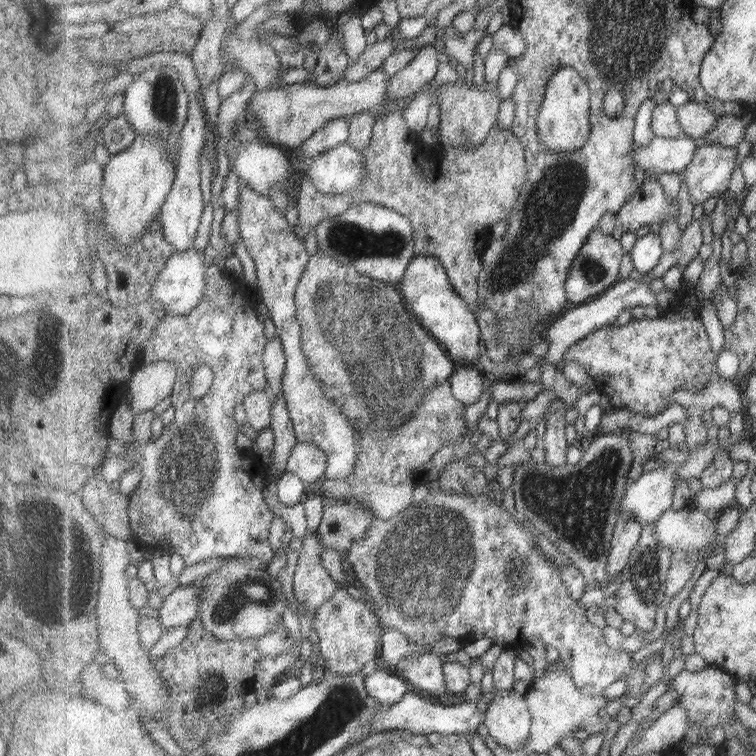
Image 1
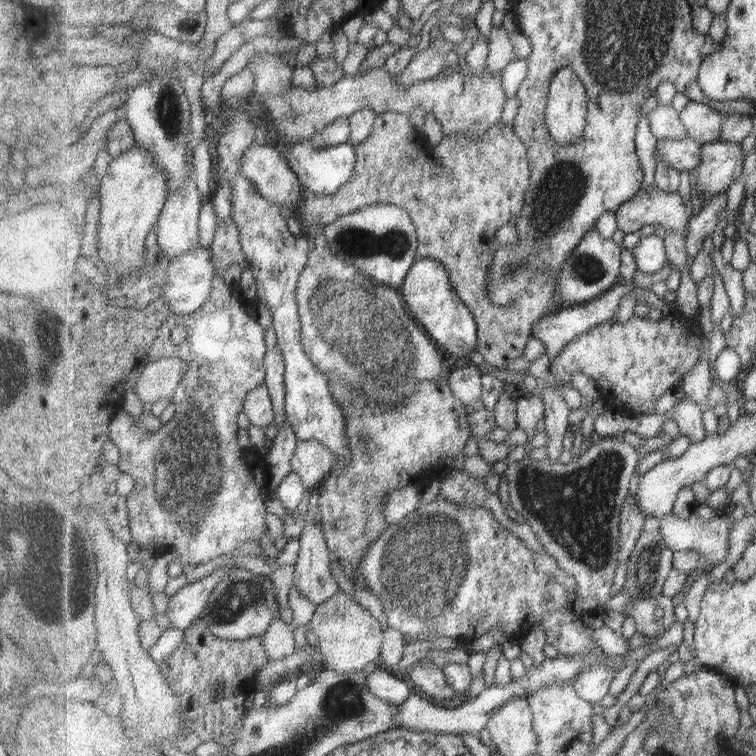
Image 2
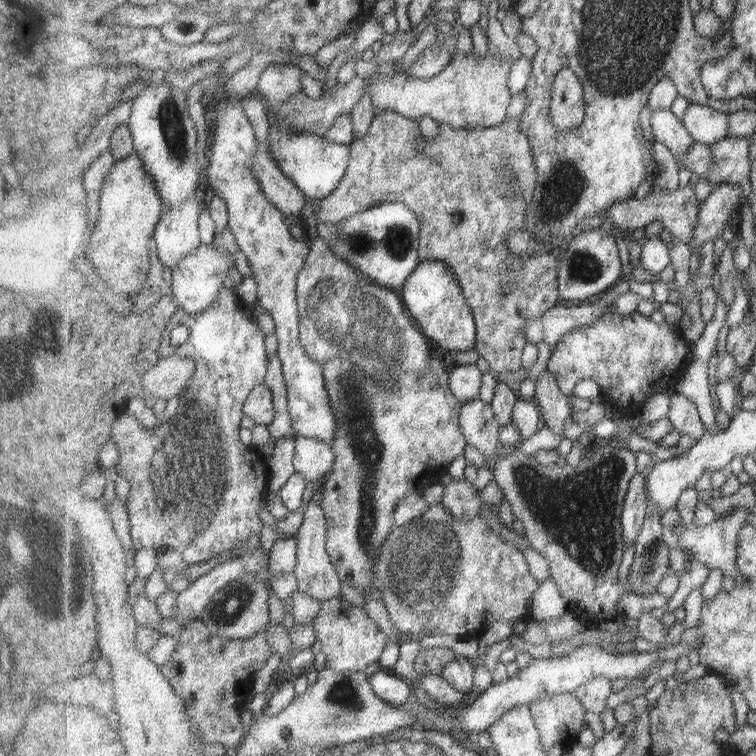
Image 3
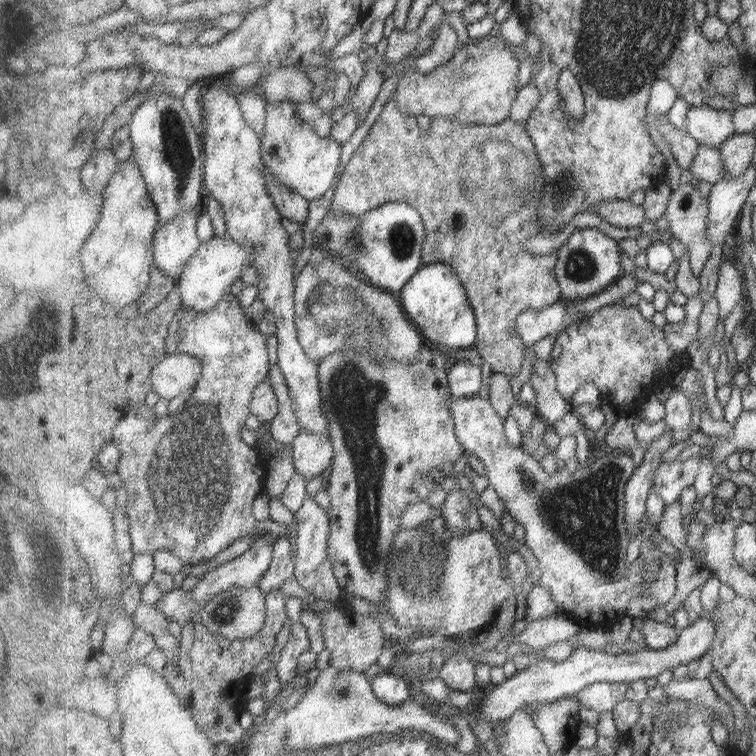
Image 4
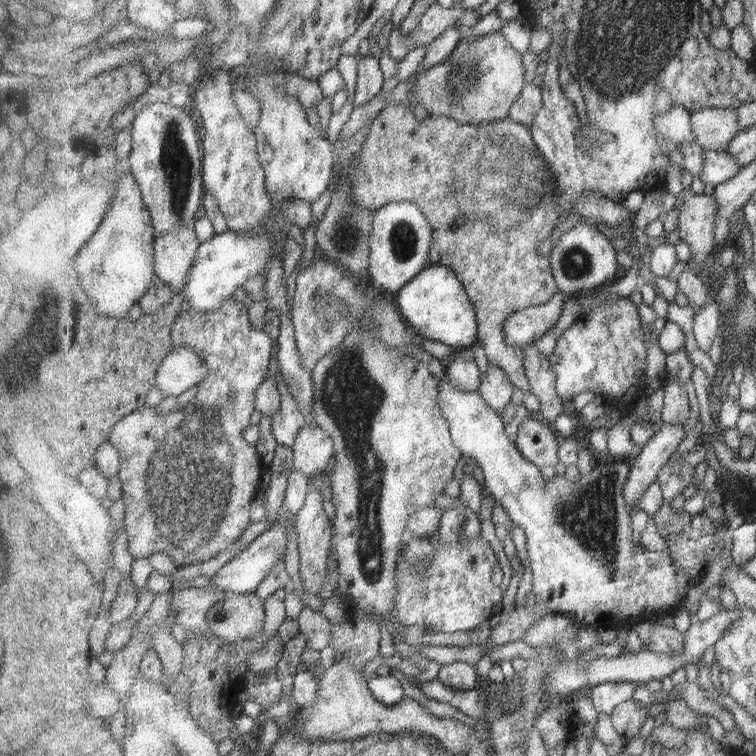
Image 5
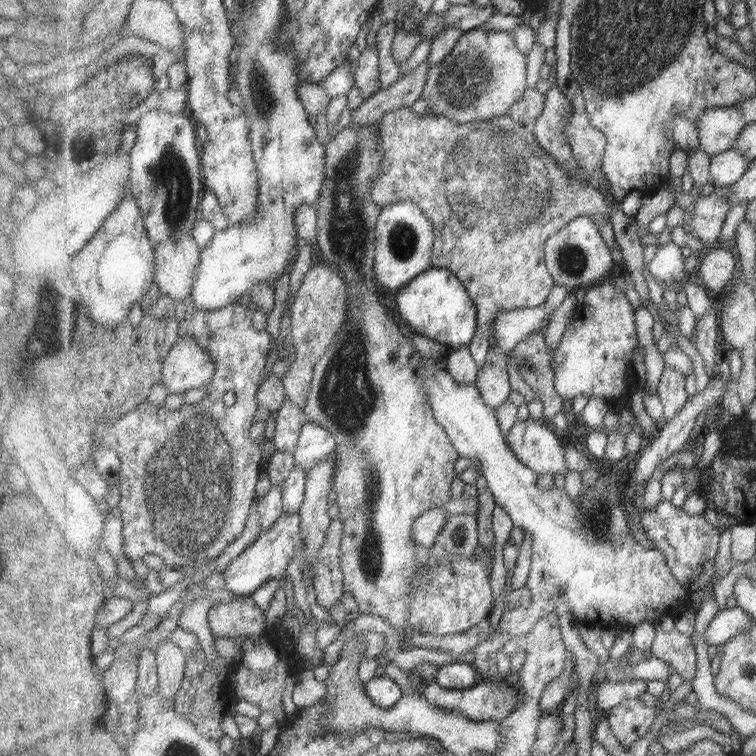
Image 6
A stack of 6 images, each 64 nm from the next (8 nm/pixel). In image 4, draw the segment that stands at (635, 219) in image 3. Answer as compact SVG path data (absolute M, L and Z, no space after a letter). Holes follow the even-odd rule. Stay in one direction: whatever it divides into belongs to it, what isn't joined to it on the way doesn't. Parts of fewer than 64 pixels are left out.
M681 182L680 187L670 194L666 203L664 216L667 218L669 230L672 236L685 244L689 250L690 264L695 275L700 275L705 268L707 260L711 256L714 243L707 236L707 225L709 225L709 208L707 208L707 198L703 198L693 187L693 182ZM609 200L601 202L595 212L602 220L623 229L639 228L647 222L643 206L635 206L631 200Z

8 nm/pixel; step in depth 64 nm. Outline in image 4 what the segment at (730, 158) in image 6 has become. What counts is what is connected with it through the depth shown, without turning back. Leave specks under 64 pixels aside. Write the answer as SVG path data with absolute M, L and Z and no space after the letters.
M700 145L691 168L694 178L714 185L726 177L727 171L725 161L718 148Z

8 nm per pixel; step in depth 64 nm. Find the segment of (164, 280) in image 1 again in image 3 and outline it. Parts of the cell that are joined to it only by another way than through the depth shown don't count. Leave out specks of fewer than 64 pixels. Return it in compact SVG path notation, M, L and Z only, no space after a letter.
M201 245L196 253L186 257L177 265L173 267L171 273L171 295L175 297L178 302L178 308L191 313L197 314L207 310L212 304L217 301L218 295L222 292L225 278L229 276L229 272L235 267L235 262L231 260L229 252L221 252L218 248L211 245Z

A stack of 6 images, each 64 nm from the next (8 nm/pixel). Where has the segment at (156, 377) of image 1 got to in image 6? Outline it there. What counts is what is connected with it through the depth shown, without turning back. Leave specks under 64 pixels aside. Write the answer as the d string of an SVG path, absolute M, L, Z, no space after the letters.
M191 336L177 340L166 356L162 382L168 392L185 393L193 388L204 389L218 372L211 353L197 344Z

